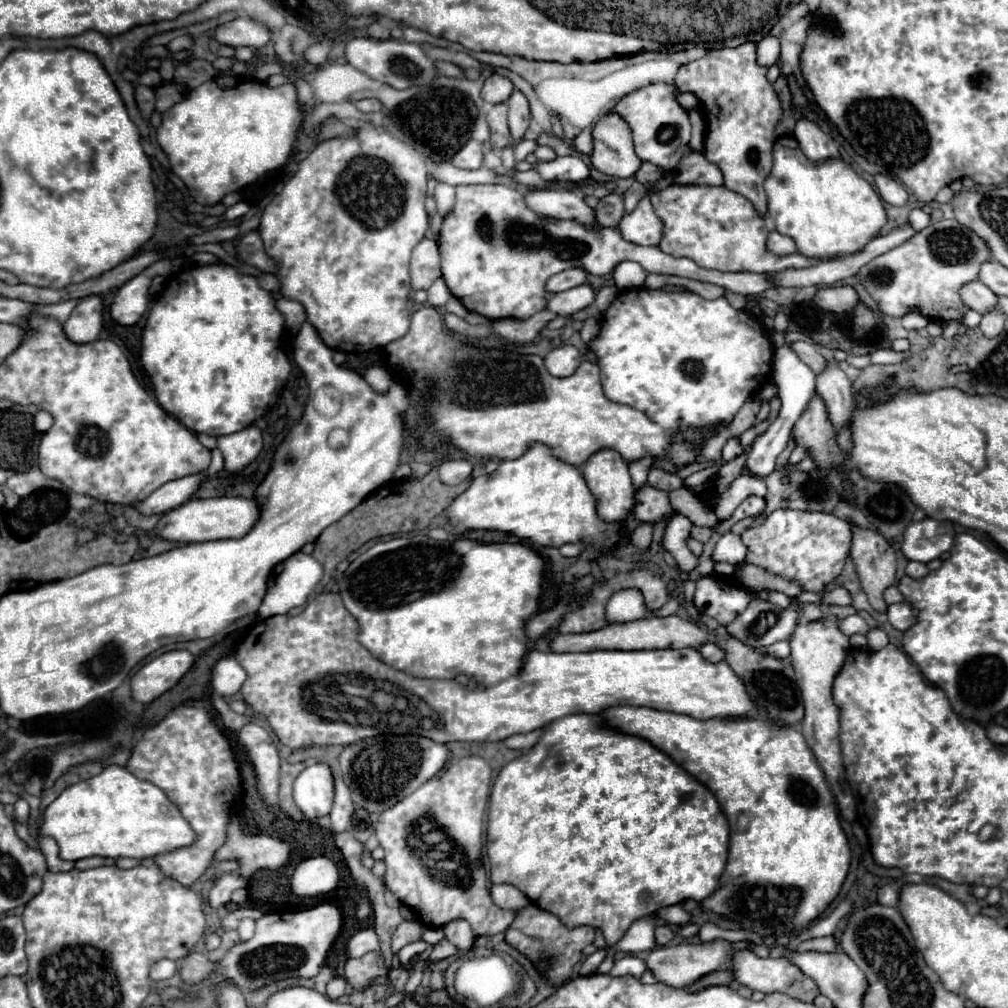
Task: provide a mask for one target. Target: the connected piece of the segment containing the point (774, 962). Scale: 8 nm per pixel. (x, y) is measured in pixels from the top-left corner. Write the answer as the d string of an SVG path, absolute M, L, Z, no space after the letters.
M743 949L743 951L737 951L737 957L733 957L731 969L733 969L735 981L739 981L741 985L751 987L753 991L785 993L785 995L789 995L793 999L803 1001L803 1003L813 1003L813 999L819 995L819 989L817 989L815 981L809 979L797 965L793 965L785 957L781 957L781 959L761 959L753 951Z

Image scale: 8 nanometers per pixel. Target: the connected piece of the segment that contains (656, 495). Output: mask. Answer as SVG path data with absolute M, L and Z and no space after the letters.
M645 485L637 491L635 495L637 499L637 505L635 505L635 515L637 519L645 521L645 523L655 523L659 521L663 515L673 515L673 507L669 505L669 497L667 493L651 487L651 485Z

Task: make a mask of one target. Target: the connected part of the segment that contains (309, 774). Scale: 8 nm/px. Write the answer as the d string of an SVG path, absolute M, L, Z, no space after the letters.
M325 763L303 769L293 783L293 801L307 819L323 817L333 805L333 771Z

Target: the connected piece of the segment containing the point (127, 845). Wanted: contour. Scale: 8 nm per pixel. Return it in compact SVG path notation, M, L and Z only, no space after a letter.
M107 765L99 775L65 787L63 793L43 811L39 835L53 837L59 845L59 857L65 861L79 861L83 857L93 855L113 859L117 857L145 859L193 843L193 829L189 829L189 823L181 817L181 813L177 813L177 807L165 797L165 793L153 783L133 777L129 771L125 771L125 767L119 765Z

